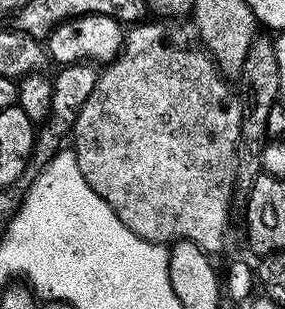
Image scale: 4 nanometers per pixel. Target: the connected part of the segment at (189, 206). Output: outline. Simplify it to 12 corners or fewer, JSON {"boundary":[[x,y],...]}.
{"boundary":[[192,19],[125,32],[76,117],[149,243],[230,239],[241,98]]}

